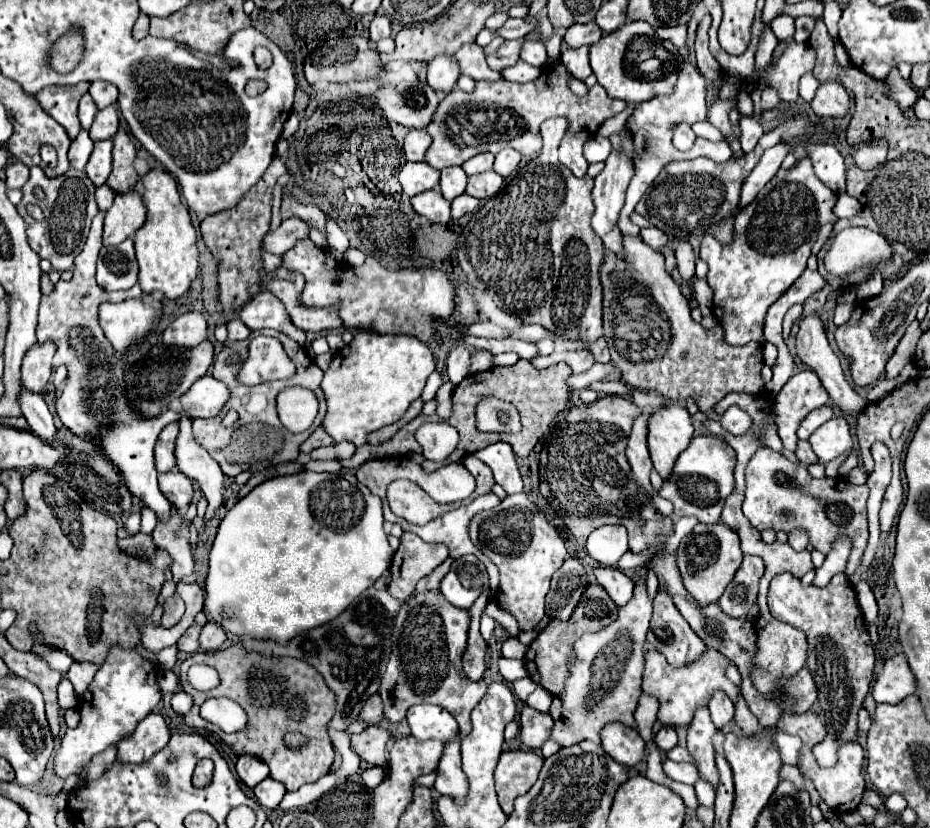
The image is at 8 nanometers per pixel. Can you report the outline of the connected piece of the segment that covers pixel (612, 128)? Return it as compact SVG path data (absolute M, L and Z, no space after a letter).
M627 103L626 108L621 113L609 118L601 125L598 134L609 138L613 133L624 129L627 118L633 114L635 108L636 105L634 103Z

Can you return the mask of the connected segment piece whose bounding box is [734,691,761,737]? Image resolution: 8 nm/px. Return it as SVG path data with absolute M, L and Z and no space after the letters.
M741 691L739 694L739 702L735 706L734 720L741 728L741 735L743 737L755 737L755 735L759 735L761 727L758 726L757 718L749 711Z

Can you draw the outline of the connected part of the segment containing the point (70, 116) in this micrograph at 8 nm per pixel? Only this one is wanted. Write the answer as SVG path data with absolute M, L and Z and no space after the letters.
M77 83L73 87L47 87L37 95L39 105L45 113L49 113L59 125L65 127L71 139L77 137L81 131L79 119L77 119L77 105L79 99L87 93L89 83Z

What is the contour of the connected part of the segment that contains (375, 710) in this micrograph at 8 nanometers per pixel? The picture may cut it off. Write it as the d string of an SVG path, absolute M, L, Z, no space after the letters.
M377 693L373 697L369 697L369 701L365 703L365 707L359 715L359 721L365 721L369 725L377 725L383 721L383 703Z

